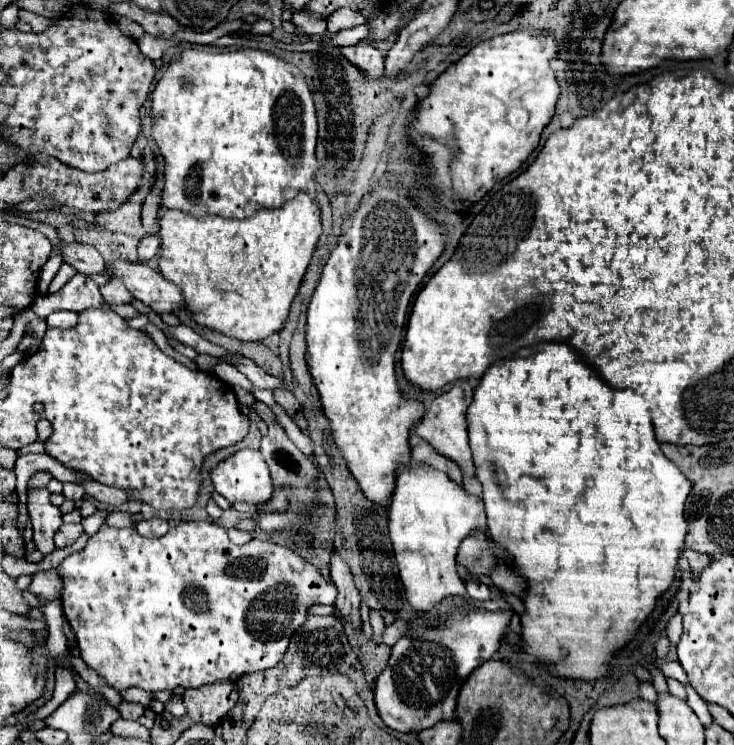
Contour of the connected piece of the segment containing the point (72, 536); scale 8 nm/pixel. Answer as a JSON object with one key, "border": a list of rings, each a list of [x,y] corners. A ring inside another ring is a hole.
{"border":[[[63,524],[54,536],[54,544],[56,548],[65,548],[71,546],[79,536],[83,534],[83,526],[81,524]]]}

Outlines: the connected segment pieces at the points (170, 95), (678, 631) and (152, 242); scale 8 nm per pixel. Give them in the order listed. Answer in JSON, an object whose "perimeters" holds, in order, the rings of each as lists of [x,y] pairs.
{"perimeters":[[[[185,50],[181,60],[169,64],[151,96],[153,138],[165,160],[161,208],[185,208],[195,218],[215,214],[243,220],[261,208],[279,208],[299,192],[309,192],[319,166],[315,158],[317,116],[313,96],[295,64],[261,50],[223,54]]],[[[677,614],[677,616],[673,616],[673,618],[669,620],[669,624],[667,624],[667,636],[669,636],[669,642],[677,646],[677,644],[679,644],[679,638],[681,638],[681,634],[683,634],[681,616]]],[[[157,234],[145,236],[145,238],[139,242],[139,248],[137,248],[139,260],[149,260],[149,258],[153,258],[155,252],[157,252],[157,248],[159,248],[159,238],[157,238]]]]}

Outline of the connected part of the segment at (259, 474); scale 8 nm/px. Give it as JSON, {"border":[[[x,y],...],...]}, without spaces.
{"border":[[[259,450],[235,452],[225,462],[217,464],[211,472],[211,480],[215,490],[227,498],[229,504],[247,502],[257,506],[273,494],[271,474]]]}

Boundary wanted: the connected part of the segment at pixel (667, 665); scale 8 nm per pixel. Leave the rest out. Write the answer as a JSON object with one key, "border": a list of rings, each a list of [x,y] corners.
{"border":[[[663,662],[663,664],[661,664],[661,670],[663,670],[663,674],[665,674],[665,676],[675,678],[675,680],[679,680],[681,684],[689,684],[687,674],[685,674],[685,670],[681,668],[681,664],[679,664],[679,662]]]}

